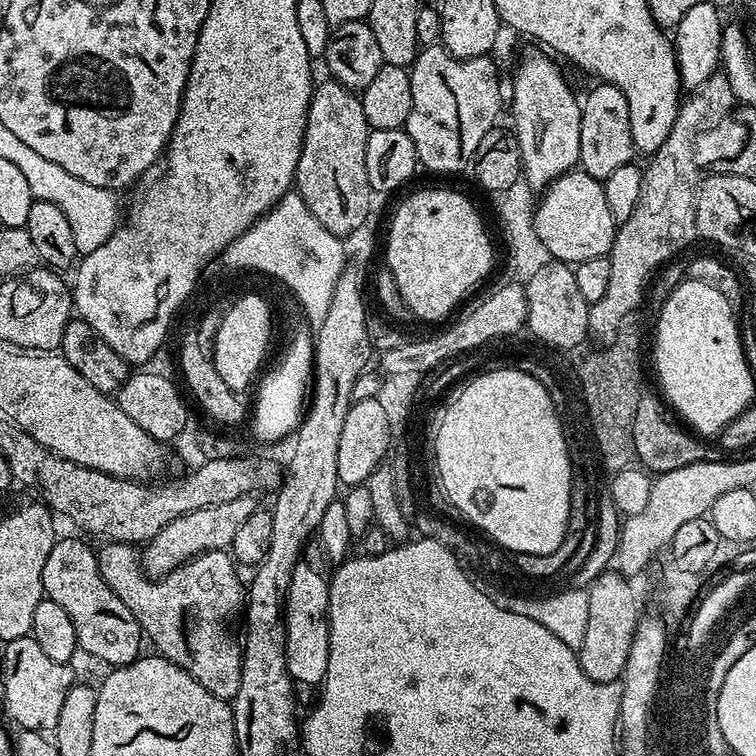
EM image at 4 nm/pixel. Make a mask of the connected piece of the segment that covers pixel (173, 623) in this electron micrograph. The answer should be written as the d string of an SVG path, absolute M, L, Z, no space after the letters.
M108 542L103 546L105 548L98 552L102 578L106 578L110 590L130 606L130 614L138 618L147 643L149 640L165 660L177 664L206 686L210 694L231 702L238 694L238 682L242 682L242 648L237 641L236 644L232 641L224 619L234 615L239 608L241 611L246 596L233 557L224 550L203 552L167 576L153 578L144 571L133 545Z

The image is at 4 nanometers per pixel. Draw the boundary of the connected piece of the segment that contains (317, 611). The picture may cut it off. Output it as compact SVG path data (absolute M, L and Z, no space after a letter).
M319 545L305 547L291 575L285 600L285 643L288 675L295 683L321 685L331 660L331 625L328 617L330 570Z

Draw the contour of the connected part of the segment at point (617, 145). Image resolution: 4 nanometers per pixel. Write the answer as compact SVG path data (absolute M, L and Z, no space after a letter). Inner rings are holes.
M603 82L595 85L588 92L588 97L583 97L580 109L580 162L579 167L586 174L590 174L594 179L603 181L618 166L626 166L633 163L634 149L632 146L632 135L630 134L630 106L626 106L626 94L618 90L618 86Z

